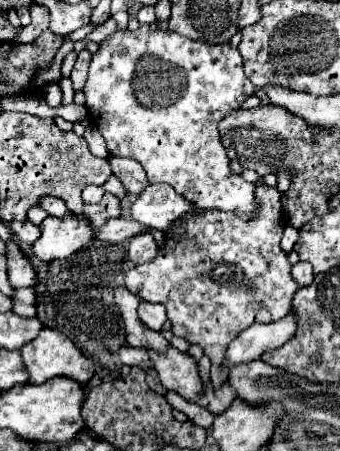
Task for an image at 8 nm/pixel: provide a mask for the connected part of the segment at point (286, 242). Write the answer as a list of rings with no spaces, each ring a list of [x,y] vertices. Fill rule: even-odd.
[[[290,224],[284,228],[284,236],[282,236],[282,242],[280,242],[280,248],[288,254],[292,248],[294,248],[294,244],[296,244],[296,240],[298,240],[298,230],[296,228],[292,228]]]

